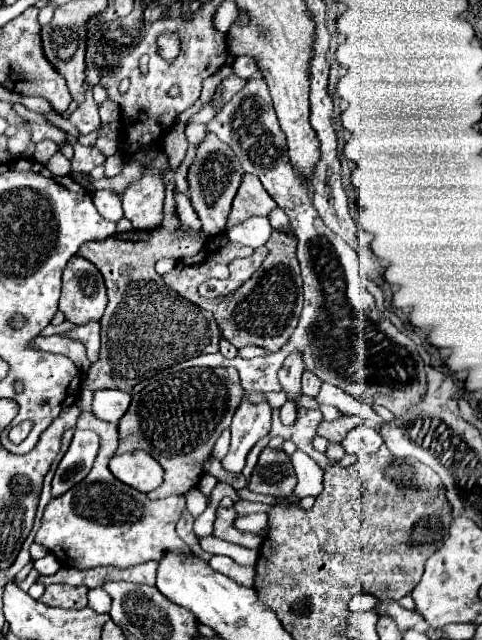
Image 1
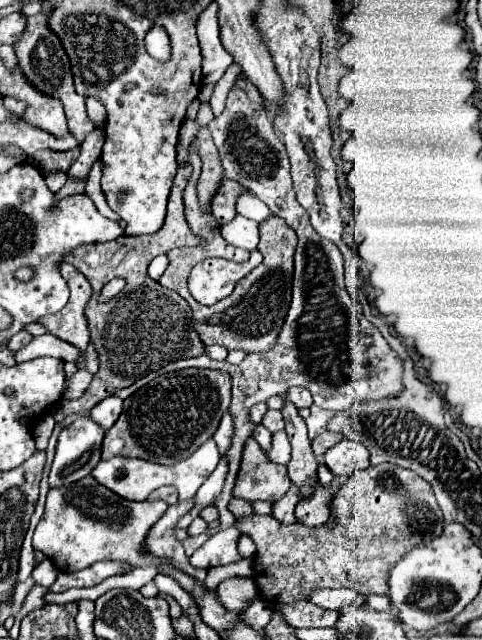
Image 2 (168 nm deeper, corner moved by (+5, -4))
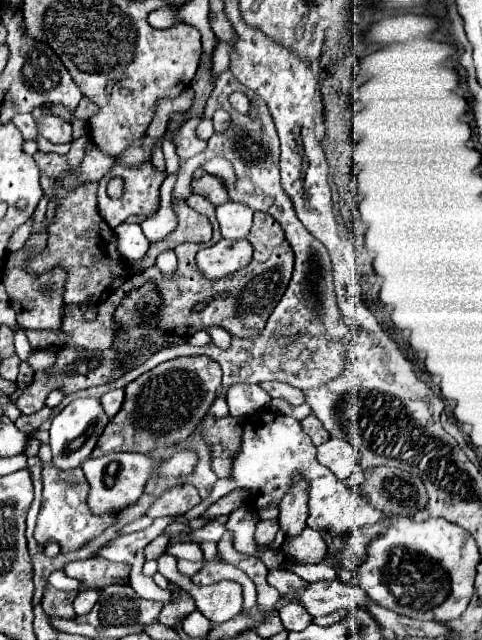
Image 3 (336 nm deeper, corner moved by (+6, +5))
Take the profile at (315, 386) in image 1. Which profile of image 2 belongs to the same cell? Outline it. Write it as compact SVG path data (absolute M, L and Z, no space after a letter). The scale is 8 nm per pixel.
M291 387L291 389L287 391L285 399L293 401L299 409L301 409L301 407L311 407L311 405L313 405L313 397L311 397L311 393L309 393L305 387Z

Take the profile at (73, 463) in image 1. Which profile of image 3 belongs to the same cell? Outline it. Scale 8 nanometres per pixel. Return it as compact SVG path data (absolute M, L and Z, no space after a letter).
M78 398L70 402L60 414L54 416L52 426L50 426L50 448L52 448L52 458L54 464L60 470L70 470L78 468L94 450L104 426L108 424L108 416L96 398Z

